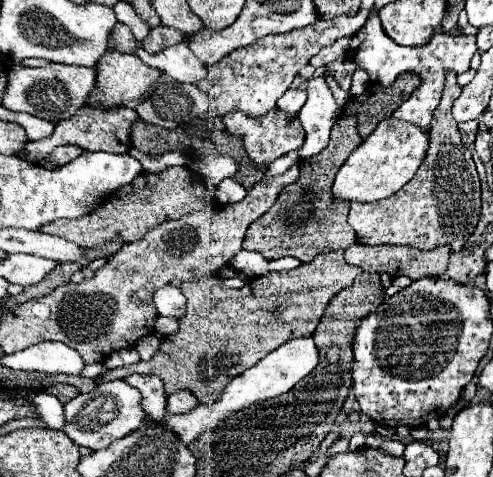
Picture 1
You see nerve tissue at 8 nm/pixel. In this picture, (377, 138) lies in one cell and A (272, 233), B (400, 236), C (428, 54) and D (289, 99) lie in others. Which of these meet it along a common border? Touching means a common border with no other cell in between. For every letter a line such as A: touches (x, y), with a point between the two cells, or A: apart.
A: touches (337, 171)
B: touches (402, 186)
C: touches (410, 123)
D: apart

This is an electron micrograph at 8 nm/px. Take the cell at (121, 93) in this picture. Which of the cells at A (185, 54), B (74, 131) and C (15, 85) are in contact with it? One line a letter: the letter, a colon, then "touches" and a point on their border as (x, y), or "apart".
A: touches (147, 64)
B: touches (101, 108)
C: touches (93, 87)

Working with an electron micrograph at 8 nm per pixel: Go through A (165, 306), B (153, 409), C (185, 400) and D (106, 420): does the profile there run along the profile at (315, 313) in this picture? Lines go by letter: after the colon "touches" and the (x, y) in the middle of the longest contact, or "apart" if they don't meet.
A: touches (185, 302)
B: touches (150, 374)
C: touches (187, 390)
D: touches (111, 380)

